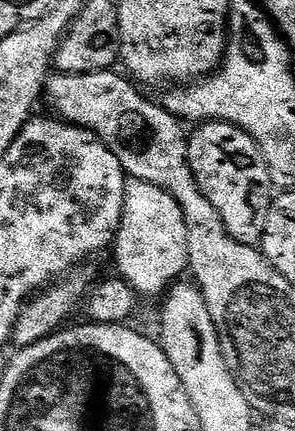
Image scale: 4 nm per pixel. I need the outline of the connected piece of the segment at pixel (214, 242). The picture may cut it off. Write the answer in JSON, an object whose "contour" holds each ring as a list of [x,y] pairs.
{"contour":[[[114,70],[94,73],[55,71],[46,82],[45,99],[50,99],[51,106],[55,108],[53,111],[67,124],[75,124],[77,128],[87,128],[90,132],[95,132],[116,154],[116,158],[120,158],[122,169],[125,170],[127,177],[135,176],[152,186],[160,186],[165,192],[170,192],[172,198],[176,198],[176,202],[184,210],[186,224],[189,226],[189,271],[194,272],[195,278],[193,279],[201,289],[206,302],[232,302],[236,298],[238,300],[246,298],[242,296],[244,294],[242,290],[248,284],[248,280],[266,282],[266,268],[270,264],[269,261],[257,247],[236,242],[226,233],[224,222],[219,218],[212,202],[208,202],[208,198],[204,198],[204,194],[199,190],[198,183],[194,181],[194,175],[190,169],[188,132],[184,130],[186,128],[183,121],[170,114],[161,103],[153,104],[148,97],[141,96],[137,92],[139,89],[125,75],[117,76],[116,73],[117,71]]]}

